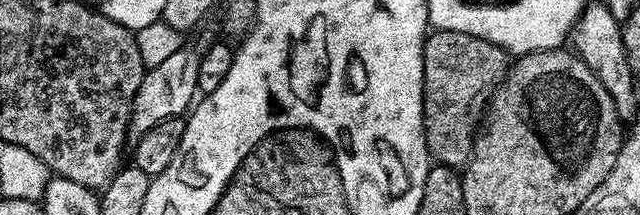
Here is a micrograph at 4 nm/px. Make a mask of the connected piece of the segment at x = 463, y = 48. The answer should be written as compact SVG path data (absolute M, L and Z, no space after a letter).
M433 31L424 42L424 137L428 155L447 168L463 169L472 157L472 146L486 115L488 101L496 92L510 67L509 53L504 49L474 38L474 34Z

